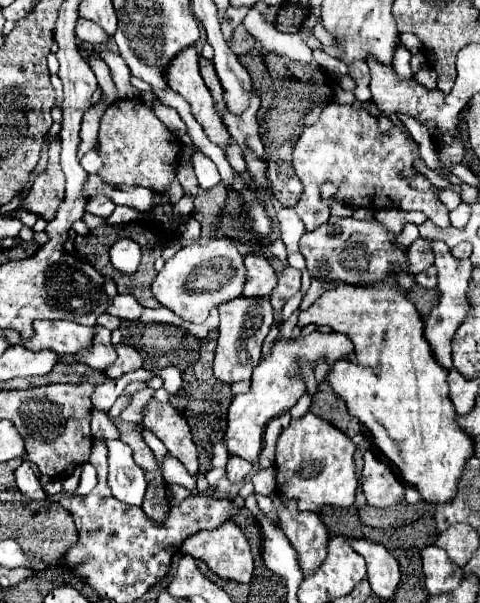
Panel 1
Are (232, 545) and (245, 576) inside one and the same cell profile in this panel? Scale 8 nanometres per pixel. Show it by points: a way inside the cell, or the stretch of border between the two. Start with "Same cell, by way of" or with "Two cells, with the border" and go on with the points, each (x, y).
Same cell, by way of (234, 559)

